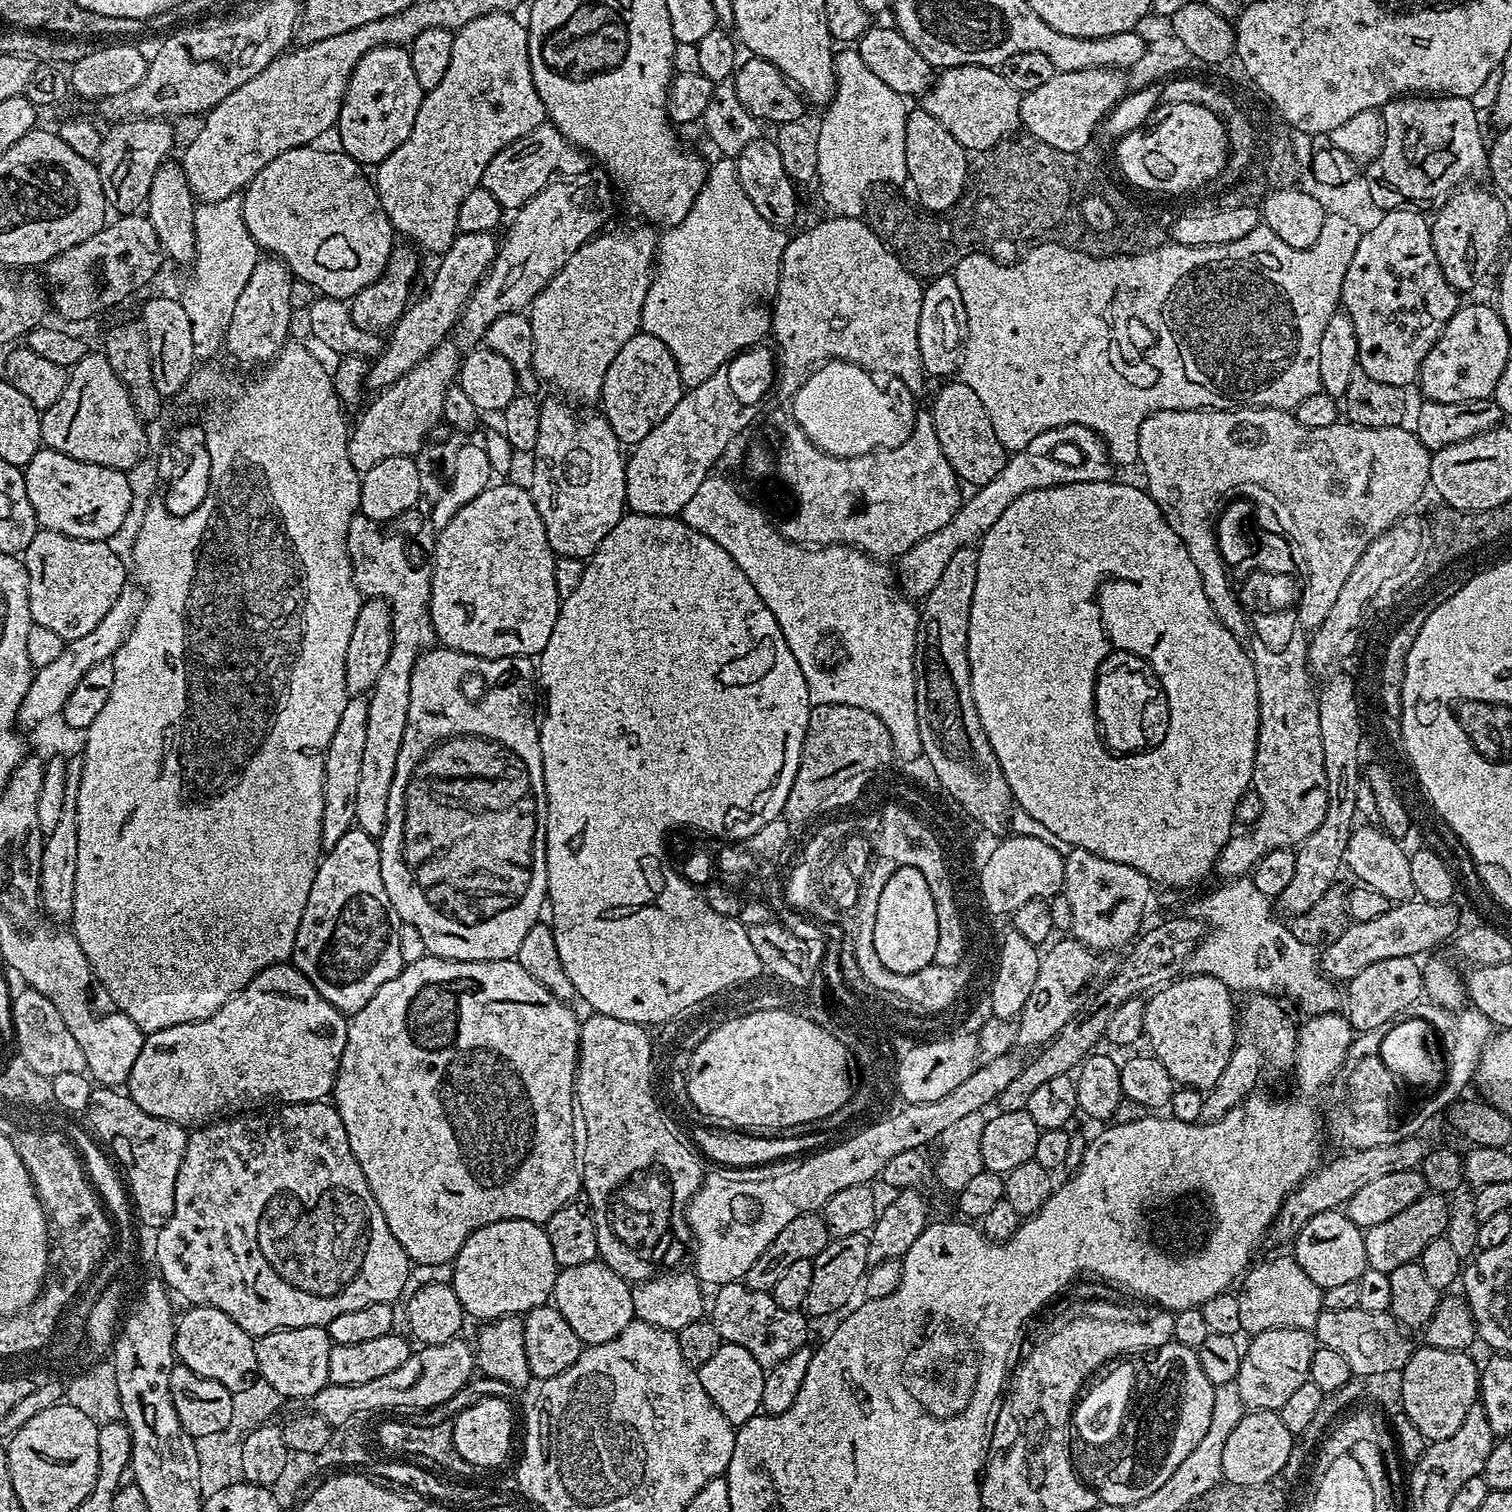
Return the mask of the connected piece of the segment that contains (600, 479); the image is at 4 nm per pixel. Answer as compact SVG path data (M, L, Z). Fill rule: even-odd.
M544 400L540 406L540 421L538 422L538 442L534 446L534 450L530 454L532 460L532 484L530 483L530 491L534 506L538 506L538 514L542 514L542 522L546 526L546 538L550 542L552 551L557 557L565 556L566 558L578 558L587 561L589 556L594 554L594 550L598 550L598 546L602 542L602 538L606 538L606 534L610 534L610 530L614 530L614 526L618 526L618 522L626 515L626 474L625 463L626 456L622 451L621 442L615 437L611 429L610 422L603 414L596 416L592 412L575 412L571 408L571 403L562 404L558 400Z

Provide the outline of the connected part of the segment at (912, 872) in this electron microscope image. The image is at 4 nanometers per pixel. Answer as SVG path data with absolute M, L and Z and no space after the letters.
M904 868L894 871L878 900L874 924L873 948L882 966L896 974L914 974L936 959L938 919L935 902L921 870Z

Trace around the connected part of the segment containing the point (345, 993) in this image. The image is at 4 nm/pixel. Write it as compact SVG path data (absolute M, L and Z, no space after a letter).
M353 826L349 832L342 834L334 850L323 853L316 866L310 898L306 898L306 910L302 910L302 918L298 922L291 963L314 986L314 990L330 1002L330 1006L345 1014L355 1014L404 968L406 957L400 945L400 928L402 921L390 902L390 894L386 894L386 882L382 882L377 837Z

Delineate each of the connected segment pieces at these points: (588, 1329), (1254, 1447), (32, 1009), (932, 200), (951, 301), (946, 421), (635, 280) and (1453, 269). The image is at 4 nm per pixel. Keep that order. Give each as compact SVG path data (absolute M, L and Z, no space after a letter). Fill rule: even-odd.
M599 1259L582 1262L582 1266L561 1268L556 1273L551 1303L570 1322L574 1334L578 1334L581 1345L610 1342L630 1326L634 1318L633 1285L623 1280L610 1266Z
M1245 1411L1243 1418L1234 1426L1226 1447L1222 1449L1222 1470L1224 1480L1229 1484L1254 1486L1268 1484L1281 1475L1286 1460L1291 1454L1294 1437L1286 1430L1279 1412Z
M25 987L23 991L17 991L12 997L12 1035L18 1055L26 1060L26 1065L32 1070L49 1078L58 1074L84 1072L86 1058L74 1034L70 1034L66 1022L62 1022L62 1014L54 1010L54 1002L32 988Z
M916 106L909 111L906 118L906 170L910 184L916 187L919 203L929 208L932 212L944 212L964 192L964 183L968 181L968 165L970 163L969 153L930 114L924 107Z
M948 273L929 281L924 288L918 322L918 348L921 369L928 375L946 376L959 369L967 320L955 275Z
M957 380L939 390L933 404L930 405L930 411L935 436L942 447L943 456L955 470L957 479L965 485L970 484L972 488L992 481L1005 466L1008 451L998 442L986 406L982 405L978 394L965 382Z
M647 222L637 223L637 228L624 228L609 236L597 234L550 278L550 282L532 299L527 313L534 330L534 370L545 385L553 384L573 401L601 399L603 379L610 364L631 336L641 331L640 319L646 294L650 290L654 261L658 251L658 232Z
M1464 186L1453 191L1448 199L1435 209L1436 221L1433 219L1430 224L1434 254L1442 266L1442 274L1446 282L1450 282L1450 286L1460 294L1479 286L1480 279L1491 270L1492 263L1495 262L1496 255L1500 252L1500 243L1503 242L1504 235L1508 232L1508 212L1504 209L1505 201L1495 191L1487 192L1486 189L1480 188L1484 186L1468 187Z

